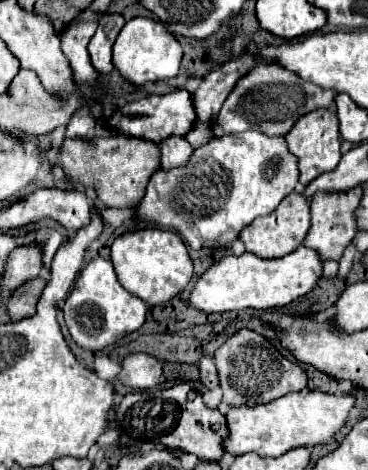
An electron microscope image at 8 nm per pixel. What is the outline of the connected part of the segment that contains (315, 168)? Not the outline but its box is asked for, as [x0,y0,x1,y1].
[286,108,342,186]

